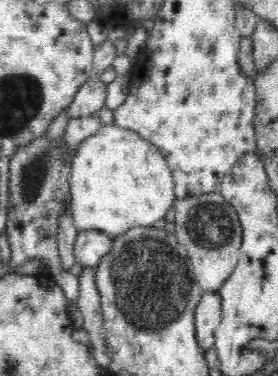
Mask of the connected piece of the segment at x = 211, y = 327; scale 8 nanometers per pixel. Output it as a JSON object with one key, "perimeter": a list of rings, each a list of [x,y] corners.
{"perimeter":[[[205,292],[195,313],[196,339],[204,351],[215,347],[215,333],[221,324],[222,300],[217,292]]]}

